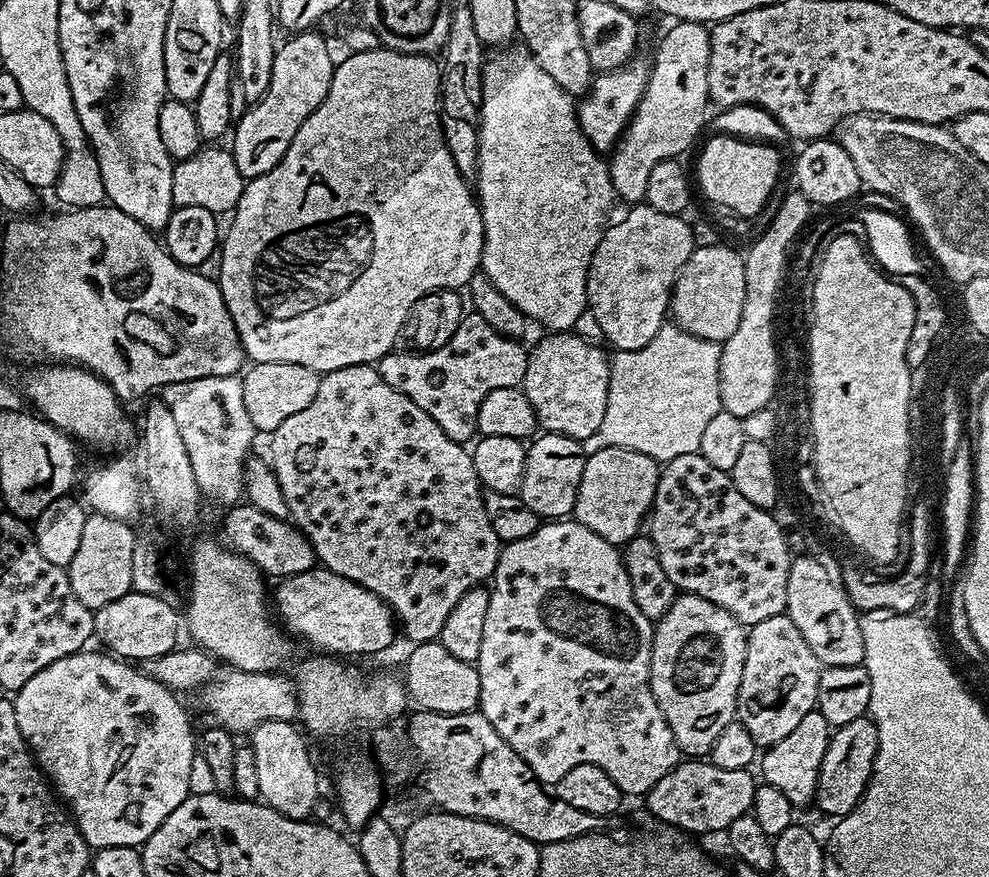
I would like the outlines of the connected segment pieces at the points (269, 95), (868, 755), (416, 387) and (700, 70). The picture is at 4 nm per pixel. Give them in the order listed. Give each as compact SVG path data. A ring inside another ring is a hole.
M316 30L301 32L298 38L288 38L285 44L283 41L277 47L266 94L248 106L241 116L239 113L230 132L230 151L245 181L258 178L278 166L282 154L290 150L298 126L302 126L302 122L306 122L327 98L333 71L332 52Z
M867 715L839 725L833 731L832 741L826 746L826 758L818 774L815 807L820 807L831 818L850 814L872 782L872 771L876 761L876 723Z
M468 314L446 346L430 352L393 350L379 360L378 367L386 386L394 386L398 394L406 394L414 406L426 410L426 414L442 426L449 438L467 445L477 435L478 406L482 398L486 398L490 390L523 385L528 365L528 352L524 347L521 341L498 334L494 326L486 323L486 318Z
M681 20L671 25L673 28L665 34L660 40L660 45L656 48L656 65L653 63L650 68L650 75L648 78L648 85L644 91L644 97L638 102L636 107L636 113L632 116L628 122L627 128L624 129L624 135L620 137L616 142L616 147L612 149L610 153L610 159L608 160L608 173L612 179L612 189L616 192L617 197L622 201L625 200L625 205L633 206L641 203L647 197L648 183L650 182L650 174L654 174L654 166L660 164L663 160L675 161L676 156L680 156L696 139L700 136L700 131L704 128L710 120L710 113L708 114L708 108L710 109L710 101L708 99L708 37L710 35L709 29L705 27L703 23L695 20Z

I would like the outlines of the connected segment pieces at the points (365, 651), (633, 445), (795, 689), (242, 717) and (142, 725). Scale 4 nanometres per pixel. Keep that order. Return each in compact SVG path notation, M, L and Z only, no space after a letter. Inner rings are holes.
M326 567L311 568L297 576L281 579L277 584L280 585L276 588L274 608L278 613L279 623L297 641L299 641L298 639L305 640L312 647L309 649L315 650L317 653L331 654L336 658L372 656L375 652L386 651L395 642L396 632L398 636L398 621L392 614L391 606L382 602L382 598L378 598L378 594L366 590L366 586L358 586L358 582L350 582L350 578L342 578L342 574L334 574Z
M666 322L658 330L653 341L644 349L634 350L633 352L613 351L610 356L612 369L610 370L610 390L606 402L606 418L602 418L602 426L598 426L598 430L594 430L594 434L590 434L590 438L582 441L585 453L591 454L603 448L629 448L638 454L646 454L657 462L667 462L674 458L682 458L682 454L699 452L702 433L706 431L710 418L714 418L714 414L718 414L722 410L720 407L720 349L721 345L717 341L703 340L697 336L692 336L674 322Z
M787 614L753 624L747 634L748 649L742 666L736 714L738 722L750 730L756 745L767 746L782 742L806 714L814 711L822 665Z
M230 670L226 676L213 678L203 685L199 693L204 708L219 727L233 734L251 733L267 720L291 720L298 716L298 697L293 685L283 680L280 672L238 672Z
M81 650L66 658L58 658L58 662L50 662L50 666L38 670L38 674L34 674L34 678L30 678L30 682L26 682L26 686L22 686L20 691L15 693L18 730L24 741L28 743L32 755L36 757L41 772L58 793L59 799L70 805L70 815L75 820L76 827L80 829L82 838L88 843L89 849L99 850L110 846L130 846L131 848L143 846L150 838L150 834L154 834L154 830L158 830L158 826L162 826L162 822L166 822L166 818L170 818L170 814L174 814L174 810L178 810L178 806L182 806L182 802L189 796L190 766L198 758L198 736L195 731L192 733L188 712L180 705L181 697L177 693L170 691L166 686L162 686L162 682L140 671L135 663L117 658L104 650L88 651Z

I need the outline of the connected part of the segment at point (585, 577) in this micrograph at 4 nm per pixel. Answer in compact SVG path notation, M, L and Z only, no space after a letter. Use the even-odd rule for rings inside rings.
M561 518L541 523L538 530L530 538L518 538L507 541L500 549L500 557L496 570L490 577L489 605L486 613L486 624L483 627L481 653L475 662L480 675L480 702L478 711L490 718L490 726L498 730L506 742L534 770L534 774L545 786L555 786L566 770L574 770L574 766L589 764L598 766L610 774L613 782L620 787L621 793L643 797L671 768L681 763L682 753L676 745L674 734L658 706L650 686L650 654L652 653L653 621L638 610L638 602L634 602L634 590L630 590L630 574L626 574L624 557L621 549L615 544L606 542L606 538L598 538L594 530L582 526L574 518Z

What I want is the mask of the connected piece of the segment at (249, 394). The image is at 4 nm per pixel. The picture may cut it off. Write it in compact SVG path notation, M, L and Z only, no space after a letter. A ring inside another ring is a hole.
M266 362L253 363L251 367L243 373L241 396L257 433L270 434L275 428L282 426L286 418L306 410L306 406L314 402L314 394L318 394L321 373L306 366L294 366L290 362Z

